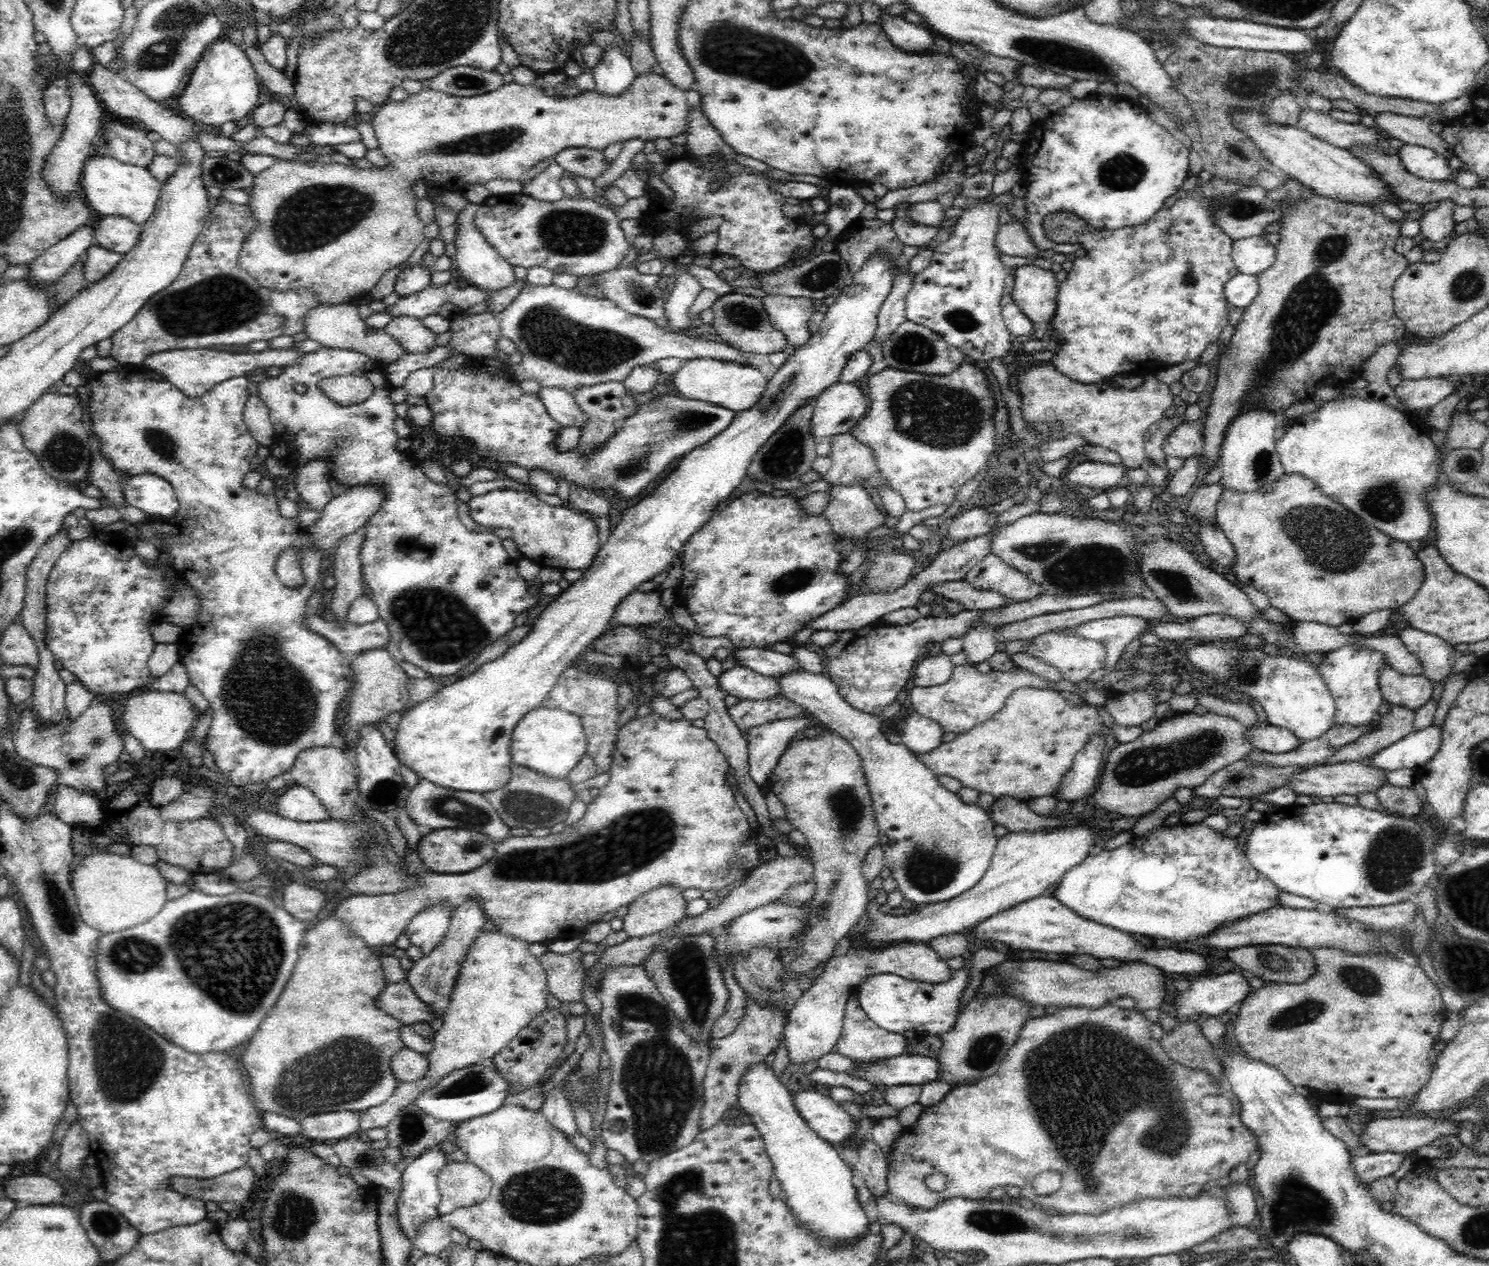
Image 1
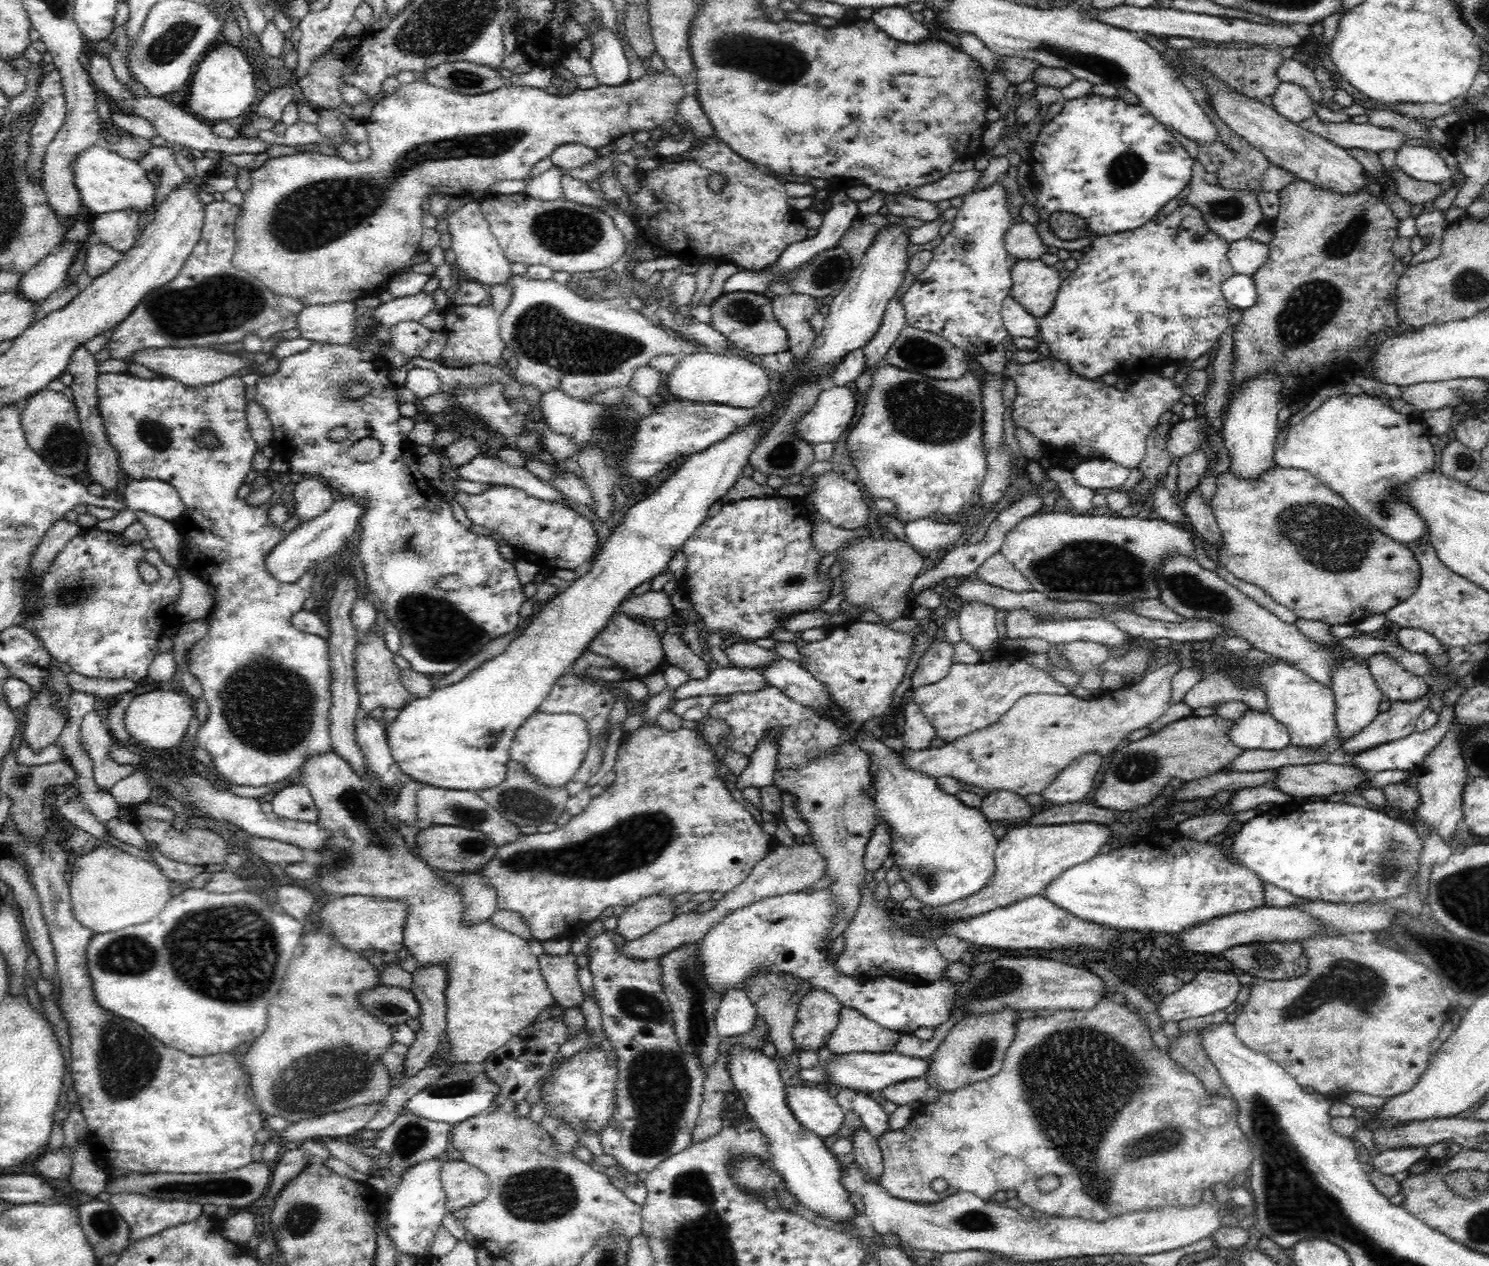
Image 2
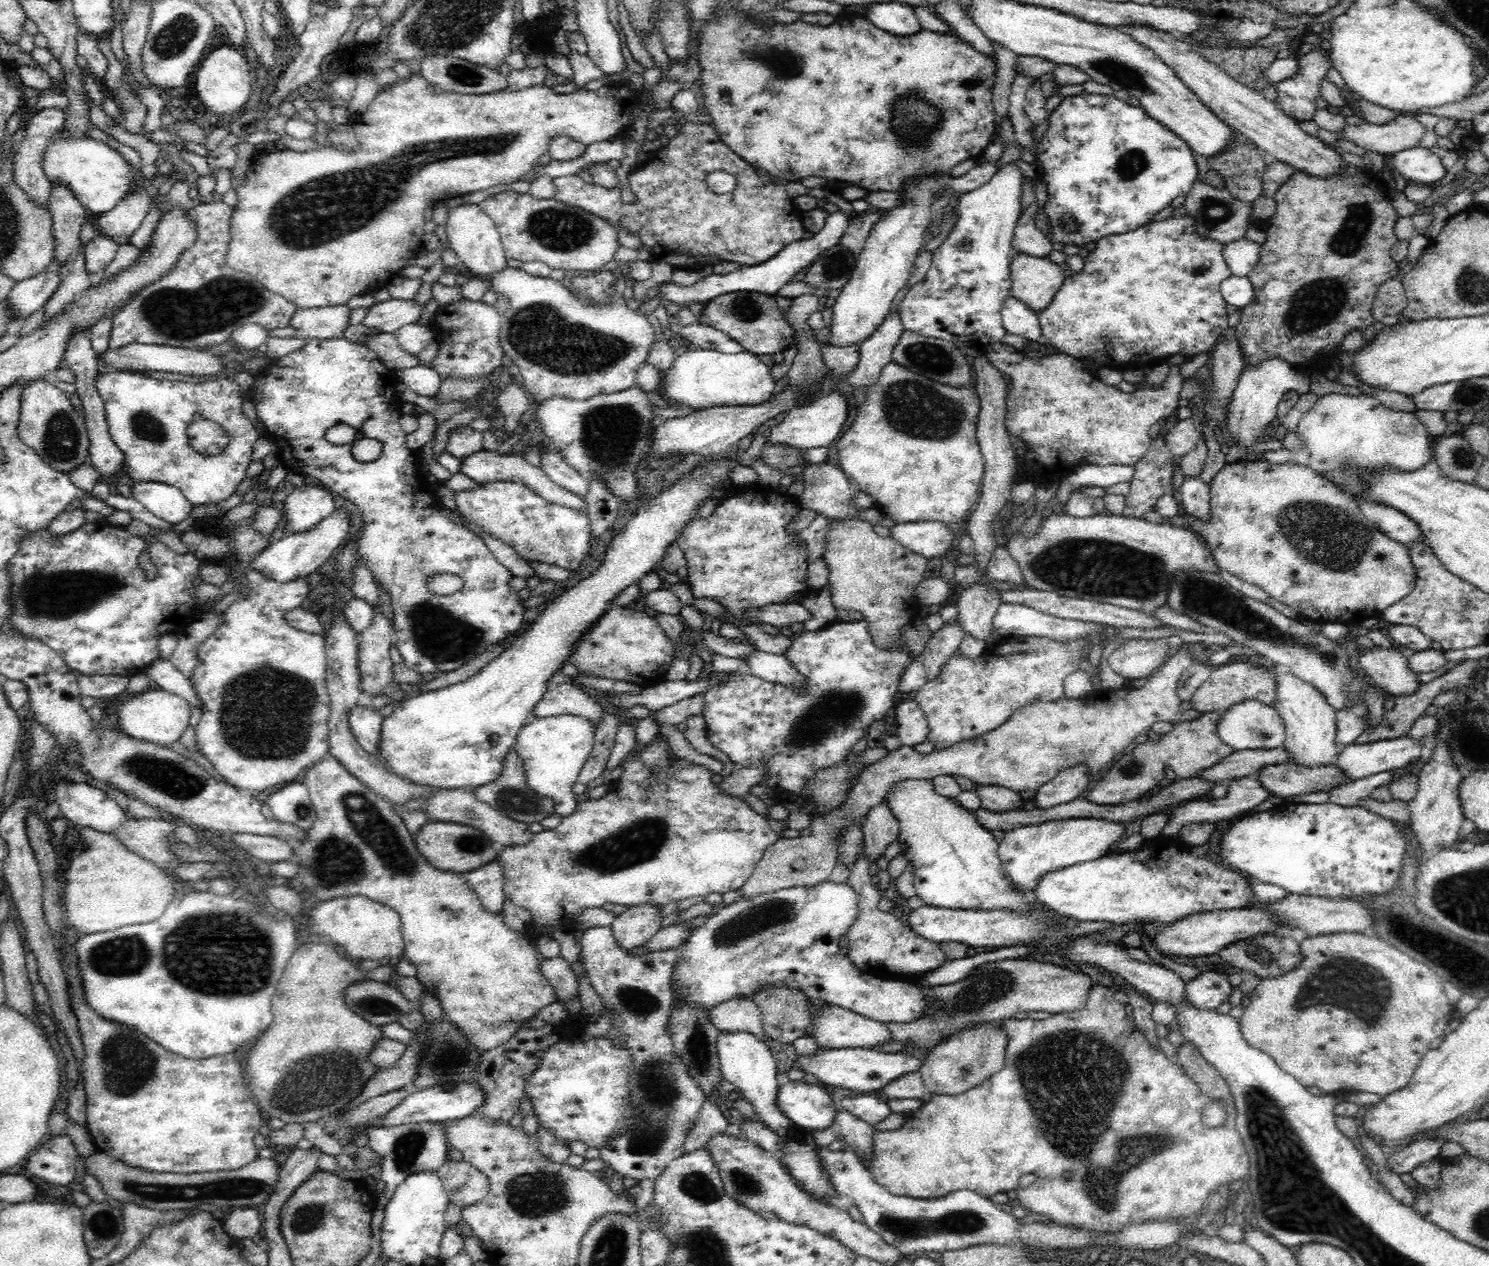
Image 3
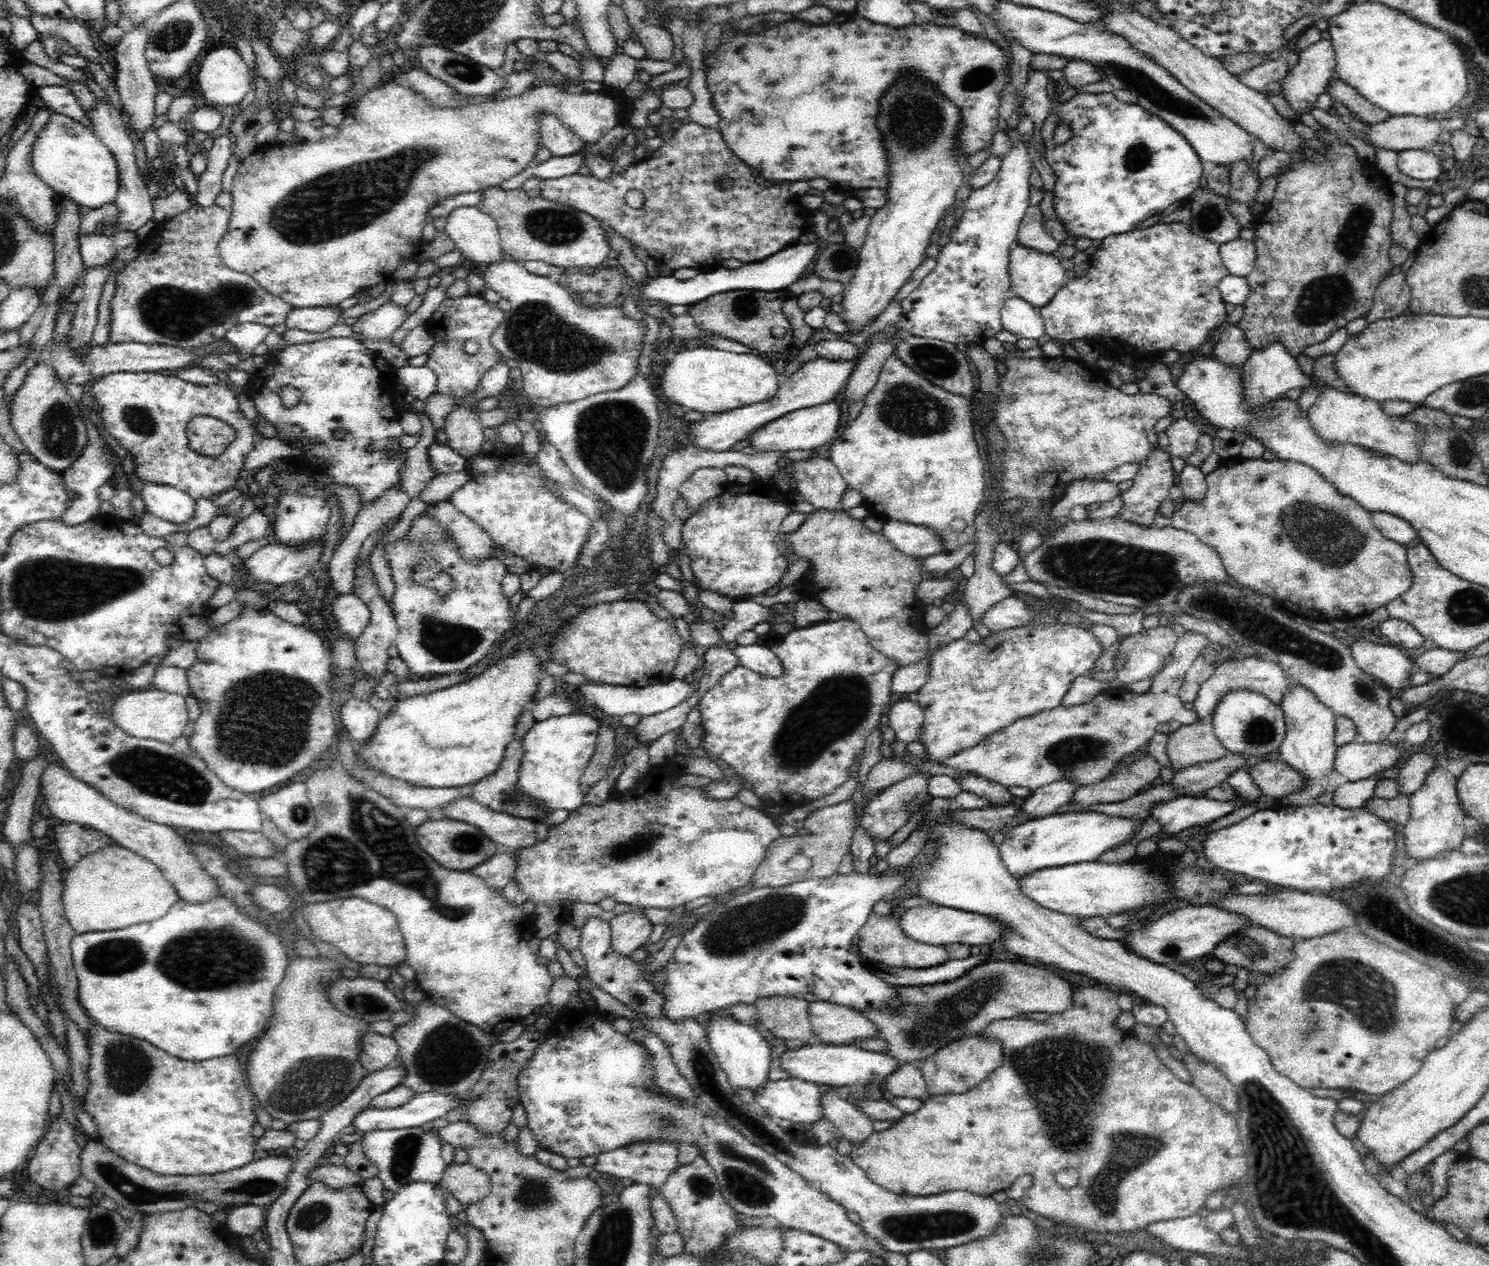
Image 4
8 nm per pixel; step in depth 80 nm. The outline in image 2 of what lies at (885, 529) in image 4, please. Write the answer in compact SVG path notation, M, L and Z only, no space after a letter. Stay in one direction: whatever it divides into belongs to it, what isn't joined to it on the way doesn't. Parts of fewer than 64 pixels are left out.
M918 519L904 523L904 542L908 543L916 552L942 552L944 548L951 548L953 543L962 539L962 530L966 524L944 523L930 519Z

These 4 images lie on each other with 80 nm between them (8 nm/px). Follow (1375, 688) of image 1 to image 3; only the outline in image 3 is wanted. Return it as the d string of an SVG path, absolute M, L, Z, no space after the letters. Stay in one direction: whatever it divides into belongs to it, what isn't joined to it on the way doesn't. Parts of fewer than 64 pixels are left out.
M1364 702L1348 710L1340 710L1336 714L1337 734L1336 745L1350 745L1366 730L1365 721L1367 718L1367 707Z

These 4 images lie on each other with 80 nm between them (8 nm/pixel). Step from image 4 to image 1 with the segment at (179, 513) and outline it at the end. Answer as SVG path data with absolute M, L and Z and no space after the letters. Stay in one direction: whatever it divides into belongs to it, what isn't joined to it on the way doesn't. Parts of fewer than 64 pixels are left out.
M156 474L131 476L123 484L127 504L140 508L155 520L170 518L179 511L179 502L173 487Z

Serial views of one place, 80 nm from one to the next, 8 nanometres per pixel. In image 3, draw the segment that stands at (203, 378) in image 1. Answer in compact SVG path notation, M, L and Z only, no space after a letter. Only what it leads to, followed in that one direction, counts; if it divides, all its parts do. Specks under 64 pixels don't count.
M135 343L121 347L119 350L108 349L96 356L96 361L102 361L116 371L132 370L134 372L178 372L178 374L200 374L200 376L214 376L222 372L224 364L216 357L197 349L186 349L174 346Z

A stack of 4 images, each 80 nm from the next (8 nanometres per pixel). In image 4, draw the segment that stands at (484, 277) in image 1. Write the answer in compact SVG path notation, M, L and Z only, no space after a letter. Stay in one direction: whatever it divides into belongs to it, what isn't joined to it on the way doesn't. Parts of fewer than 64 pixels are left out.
M477 206L456 208L446 220L445 234L479 269L503 260L497 223Z

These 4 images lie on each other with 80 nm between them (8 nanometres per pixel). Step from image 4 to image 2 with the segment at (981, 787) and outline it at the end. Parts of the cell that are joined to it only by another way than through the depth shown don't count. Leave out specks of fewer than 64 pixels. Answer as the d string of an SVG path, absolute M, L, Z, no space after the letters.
M990 790L981 798L978 808L981 814L996 824L1025 825L1025 819L1033 816L1030 804L1023 796L1011 790Z

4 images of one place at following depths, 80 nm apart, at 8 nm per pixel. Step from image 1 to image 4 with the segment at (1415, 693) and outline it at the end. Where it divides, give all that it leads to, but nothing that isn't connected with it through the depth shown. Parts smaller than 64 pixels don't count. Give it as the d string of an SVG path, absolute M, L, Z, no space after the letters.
M1359 639L1348 645L1348 649L1356 665L1364 672L1373 674L1388 690L1397 694L1410 687L1408 680L1415 668L1408 653L1399 646Z

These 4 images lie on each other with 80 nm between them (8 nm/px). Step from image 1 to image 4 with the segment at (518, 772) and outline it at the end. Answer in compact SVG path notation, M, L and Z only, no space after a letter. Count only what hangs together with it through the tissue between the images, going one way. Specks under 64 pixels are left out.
M526 707L524 712L521 713L521 716L517 719L515 725L515 732L513 740L506 746L502 761L496 770L492 774L488 774L482 778L482 780L472 786L471 798L476 802L490 807L492 810L496 810L500 813L507 813L516 817L534 819L539 812L538 806L543 806L546 808L546 805L539 801L538 799L532 798L530 795L527 795L518 787L516 783L516 778L518 774L518 766L520 760L523 756L523 736L528 733L536 724L536 720L532 715L532 710L530 707Z

